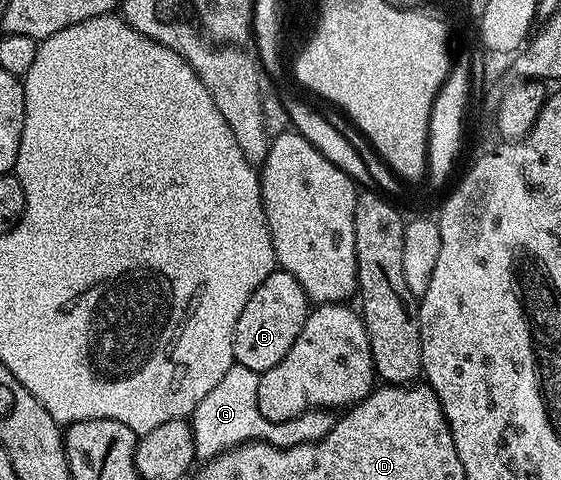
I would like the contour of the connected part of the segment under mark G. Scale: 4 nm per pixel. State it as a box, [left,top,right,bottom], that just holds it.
[188,365,334,461]

